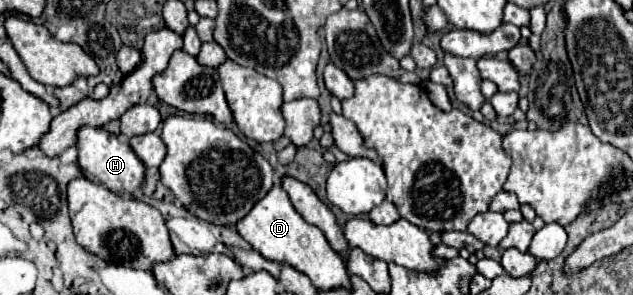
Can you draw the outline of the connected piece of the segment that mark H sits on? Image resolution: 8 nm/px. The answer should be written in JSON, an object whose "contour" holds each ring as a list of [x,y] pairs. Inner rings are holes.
{"contour":[[[81,127],[81,131],[77,131],[77,143],[75,145],[79,151],[79,155],[77,155],[79,169],[83,173],[87,171],[91,177],[95,177],[107,189],[111,189],[111,191],[125,189],[125,191],[133,193],[143,183],[145,165],[137,159],[137,155],[131,151],[131,147],[127,143],[119,143],[119,139],[113,133],[109,133],[105,129]]]}

